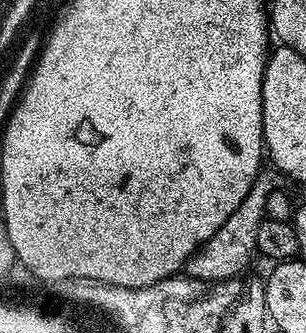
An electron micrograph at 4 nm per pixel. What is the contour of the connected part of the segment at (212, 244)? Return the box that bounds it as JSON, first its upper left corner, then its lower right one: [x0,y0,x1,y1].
[184,167,282,282]

